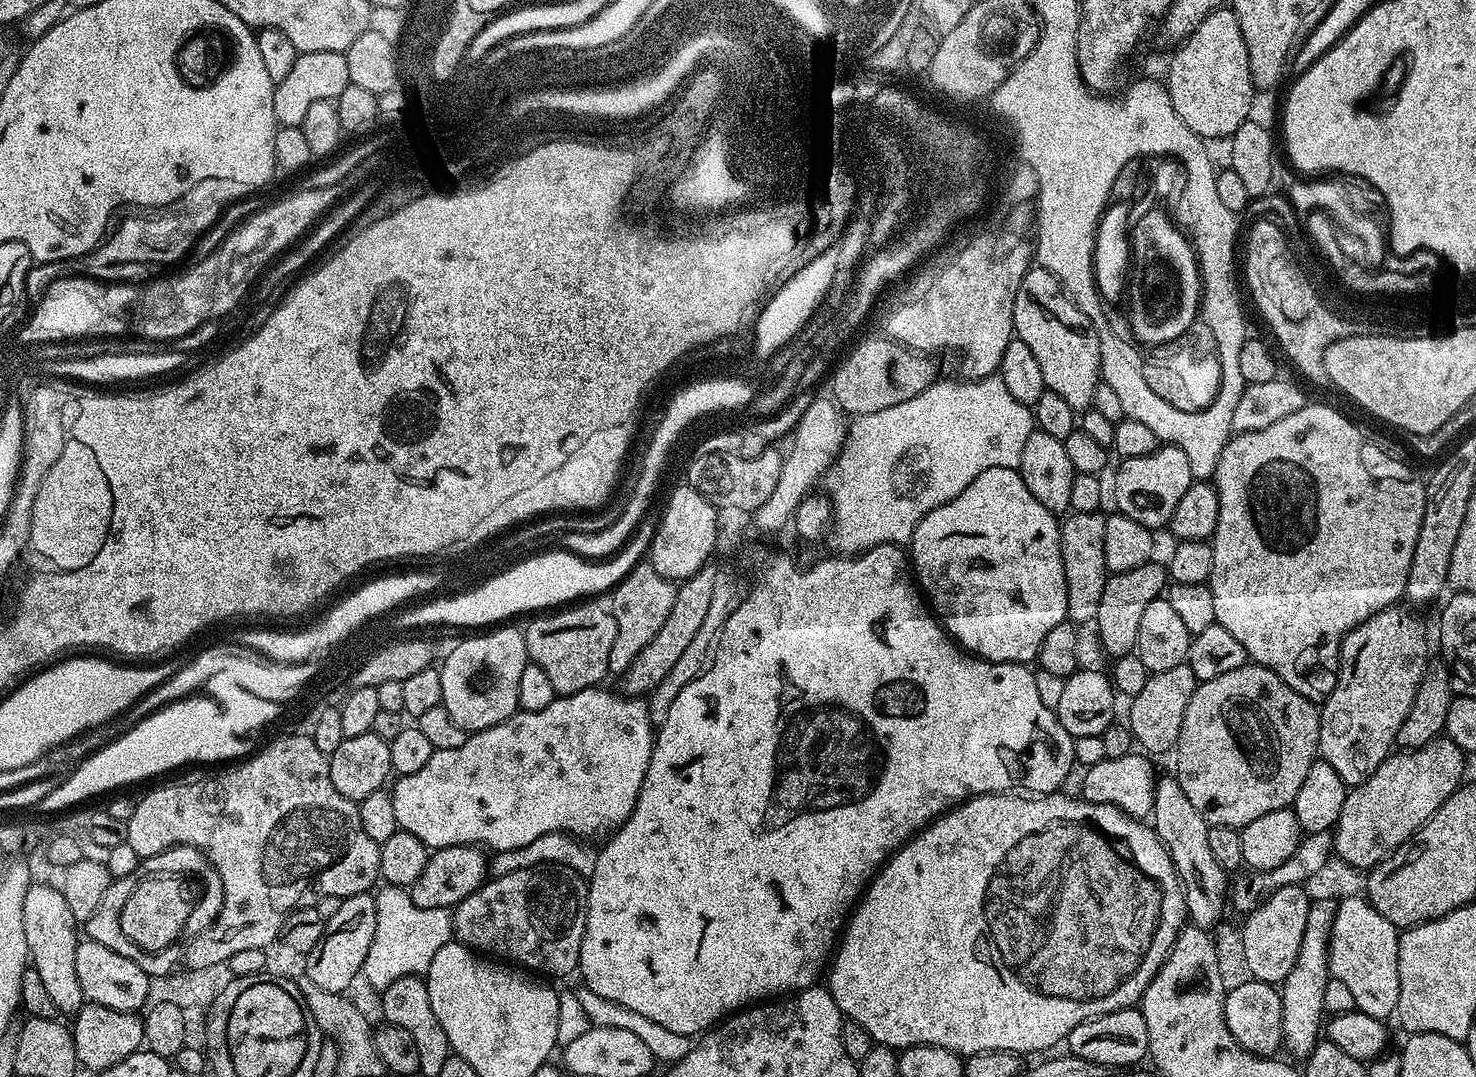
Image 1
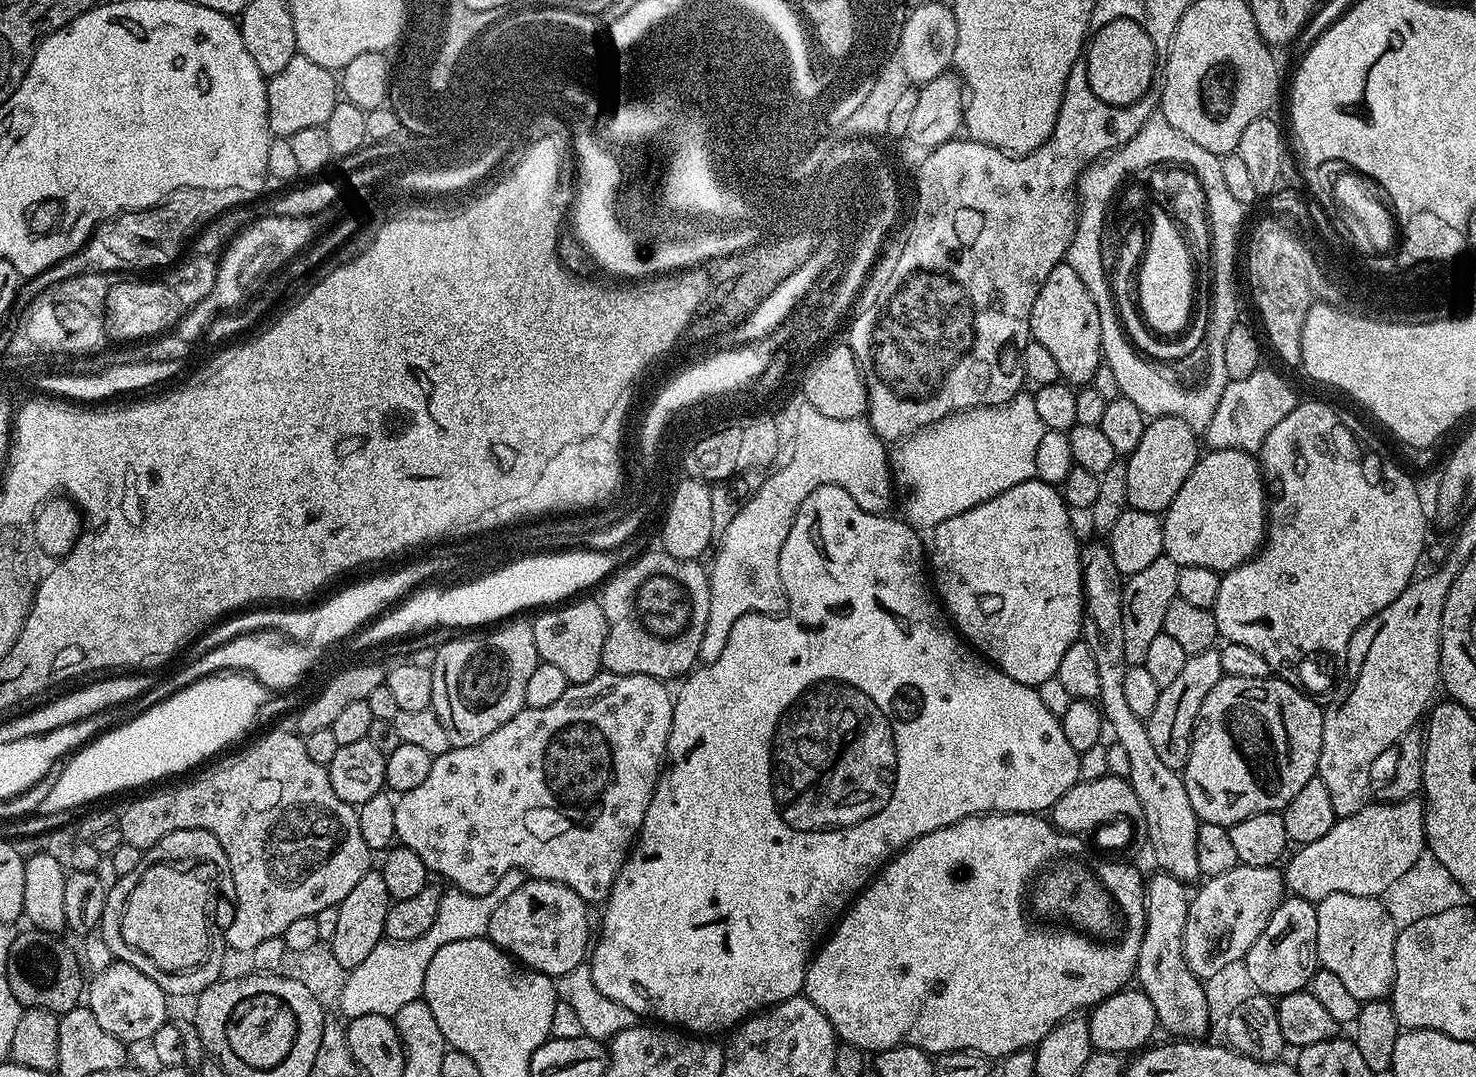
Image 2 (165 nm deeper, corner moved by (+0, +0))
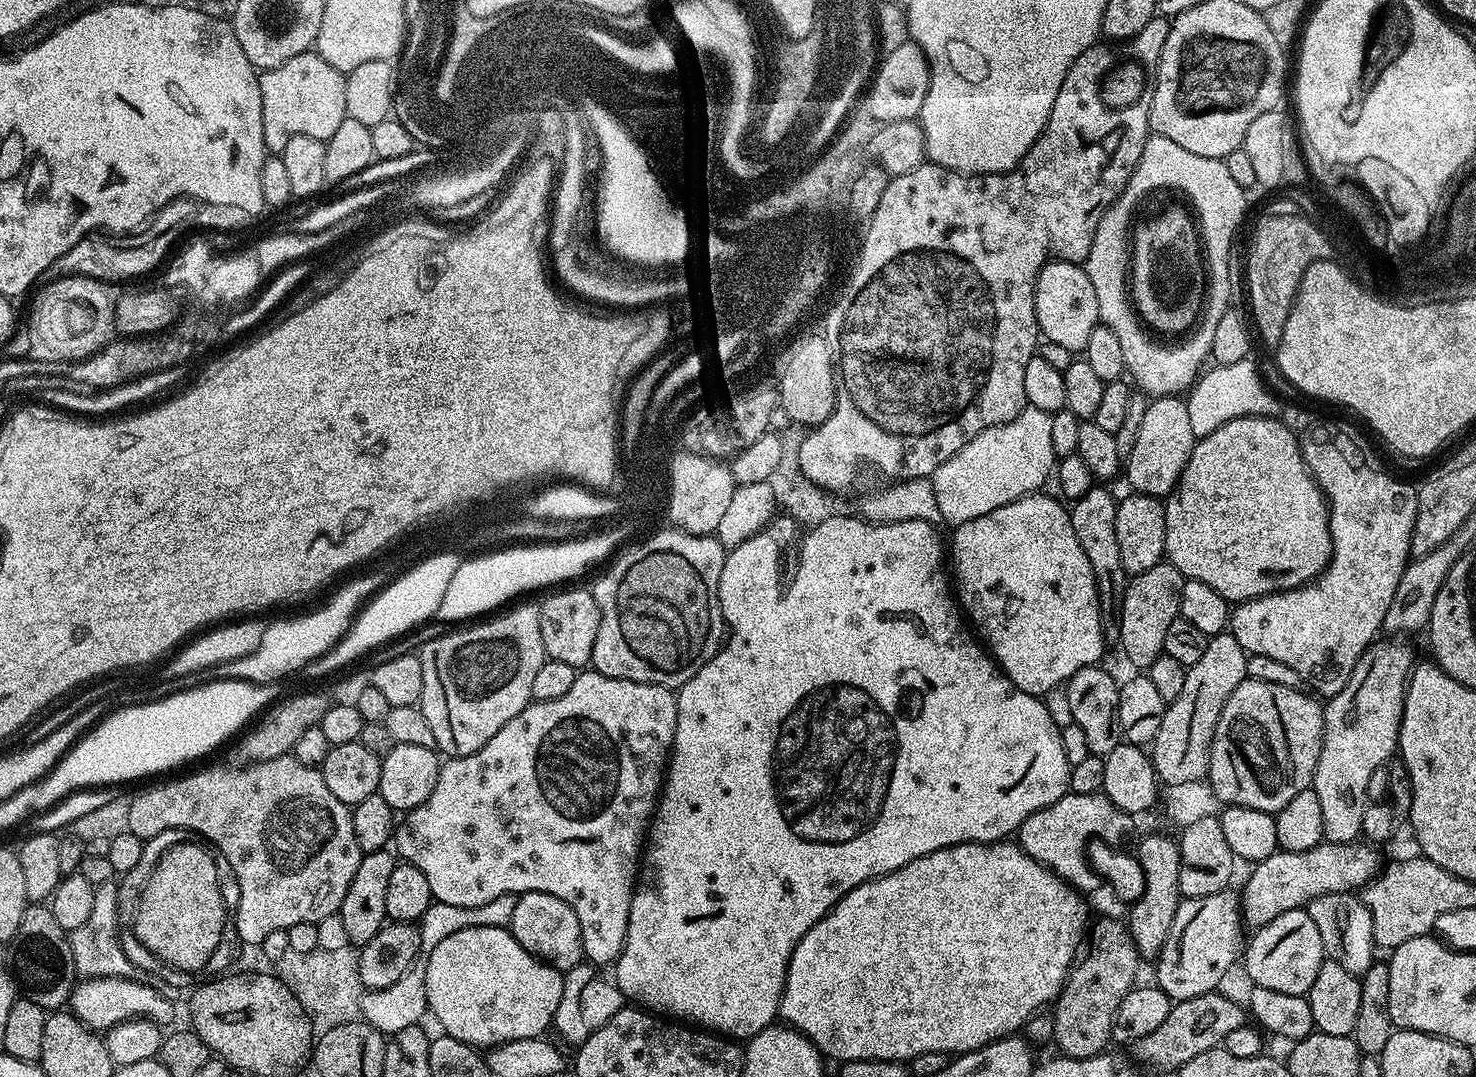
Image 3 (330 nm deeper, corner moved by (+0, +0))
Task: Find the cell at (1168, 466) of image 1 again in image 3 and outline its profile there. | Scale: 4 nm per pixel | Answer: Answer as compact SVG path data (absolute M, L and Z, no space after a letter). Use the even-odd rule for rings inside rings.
M1180 396L1155 397L1149 403L1146 414L1142 414L1142 426L1138 426L1138 438L1134 441L1134 450L1130 450L1130 458L1126 461L1126 476L1128 472L1128 480L1132 483L1131 491L1141 496L1167 497L1175 488L1197 439L1194 430L1190 430L1190 414L1185 401Z

